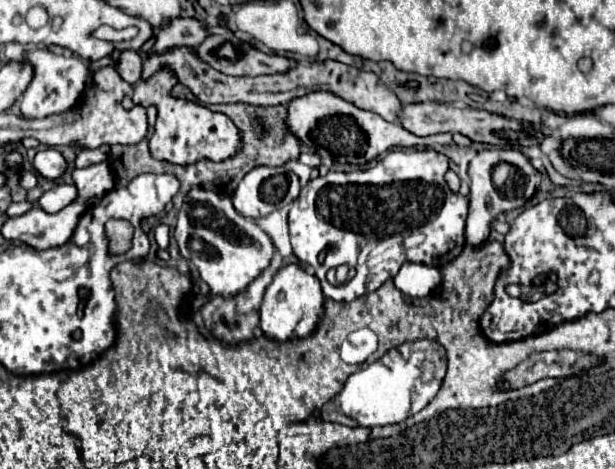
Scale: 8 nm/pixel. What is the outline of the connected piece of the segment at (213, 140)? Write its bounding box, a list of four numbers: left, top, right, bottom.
[132,70,240,164]

